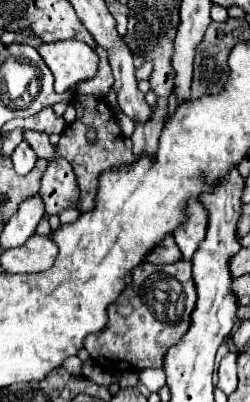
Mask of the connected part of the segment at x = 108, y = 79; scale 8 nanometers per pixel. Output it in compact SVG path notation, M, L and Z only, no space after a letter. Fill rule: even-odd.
M98 48L98 58L100 58L100 64L98 64L98 72L92 80L86 80L78 86L78 94L94 94L98 98L106 98L108 90L112 88L114 84L114 76L110 74L110 62L108 62L108 52Z

